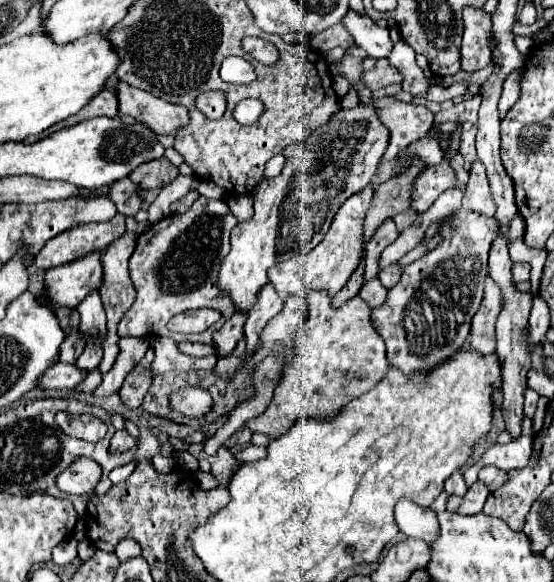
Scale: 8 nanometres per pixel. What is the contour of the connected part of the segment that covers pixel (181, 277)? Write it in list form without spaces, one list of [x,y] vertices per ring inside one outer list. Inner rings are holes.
[[[198,197],[186,213],[172,213],[138,237],[136,251],[130,257],[130,277],[136,289],[136,301],[118,323],[120,337],[162,335],[172,337],[176,343],[190,341],[212,345],[212,333],[218,331],[236,311],[232,299],[218,289],[220,243],[226,243],[224,235],[228,235],[226,229],[218,229],[218,223],[222,223],[222,227],[234,223],[230,207],[224,201]],[[194,307],[218,307],[222,319],[206,329],[204,335],[180,335],[166,329],[170,317]]]

